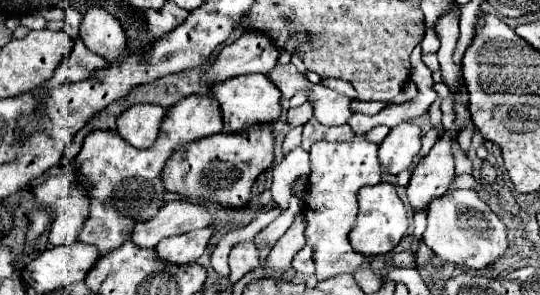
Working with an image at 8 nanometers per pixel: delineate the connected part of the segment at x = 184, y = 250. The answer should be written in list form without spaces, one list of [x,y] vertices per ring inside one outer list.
[[[212,225],[198,229],[198,231],[184,233],[184,235],[174,235],[174,237],[164,239],[156,247],[156,253],[160,255],[160,259],[164,259],[168,263],[176,263],[176,265],[192,263],[192,261],[198,261],[202,257],[212,235],[214,235]]]

